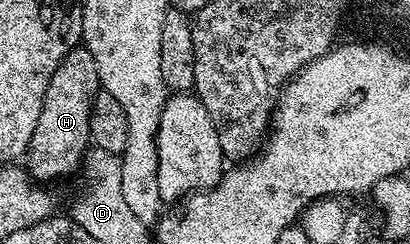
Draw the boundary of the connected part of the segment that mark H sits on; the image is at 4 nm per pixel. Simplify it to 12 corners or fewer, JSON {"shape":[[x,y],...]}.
{"shape":[[82,46],[49,78],[25,167],[36,182],[80,171],[99,75]]}

